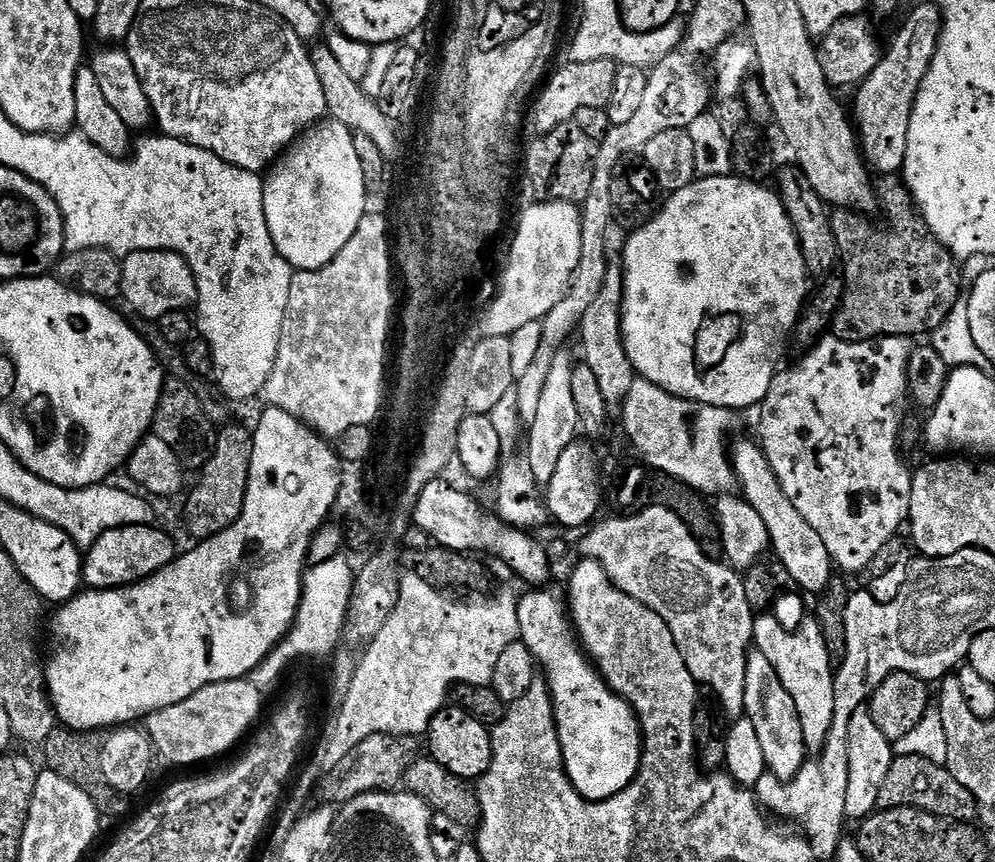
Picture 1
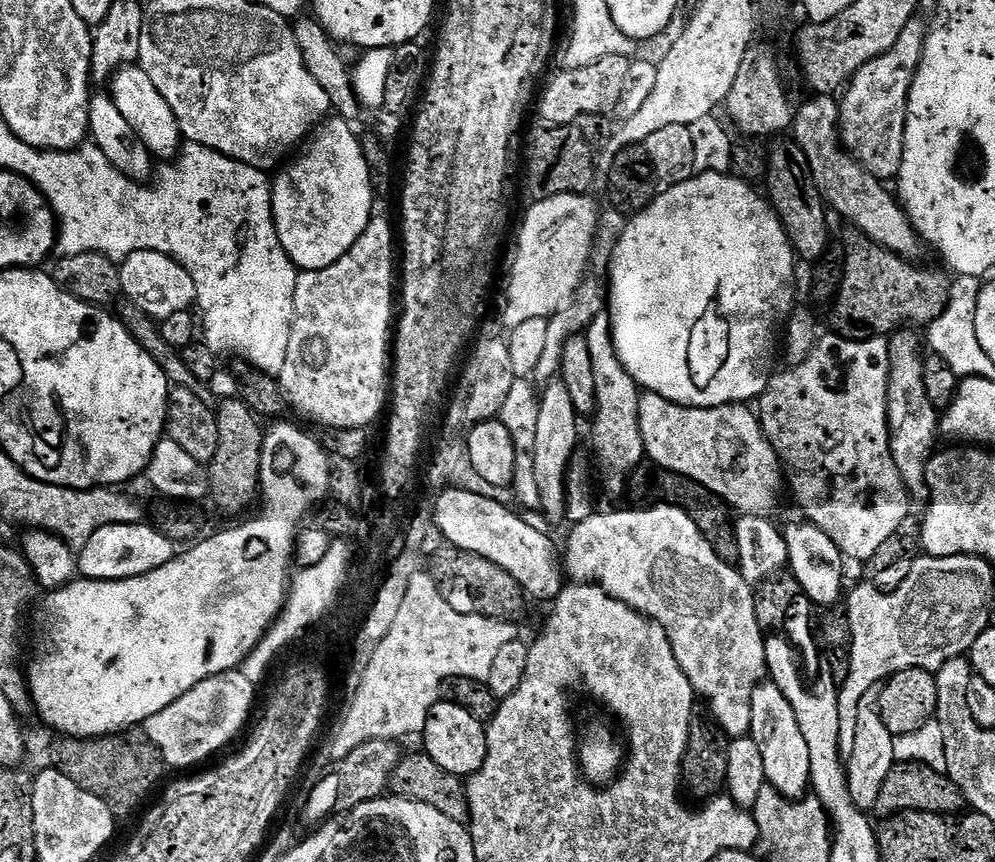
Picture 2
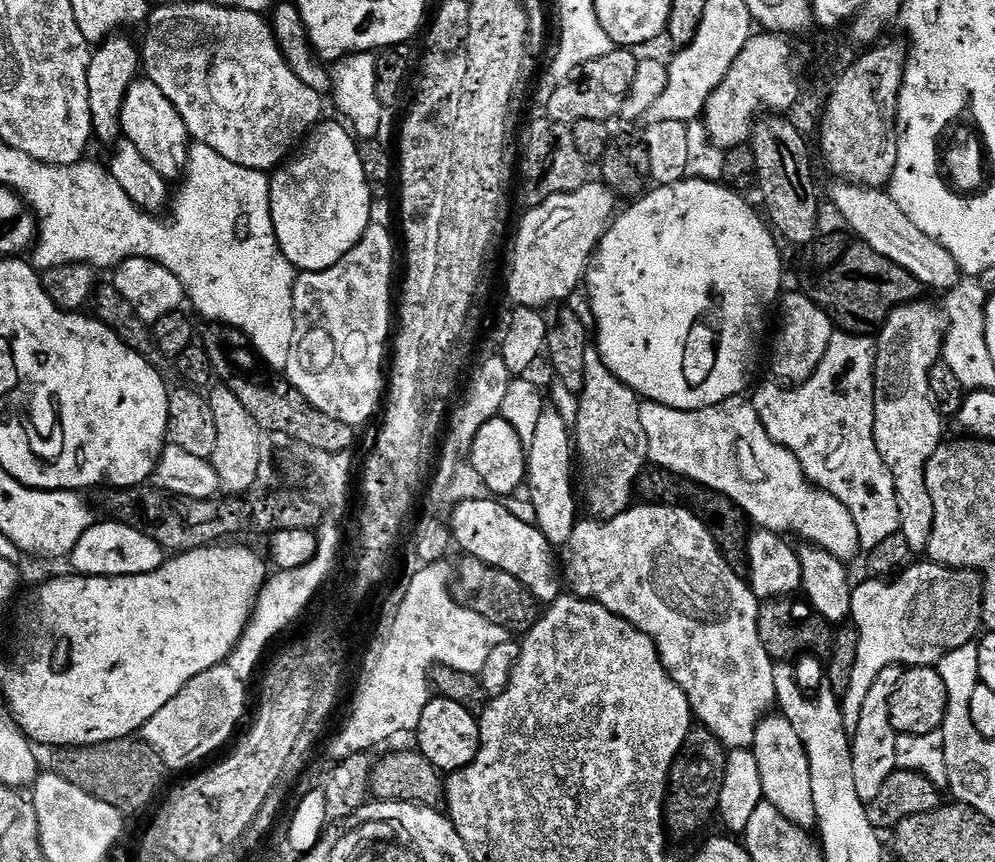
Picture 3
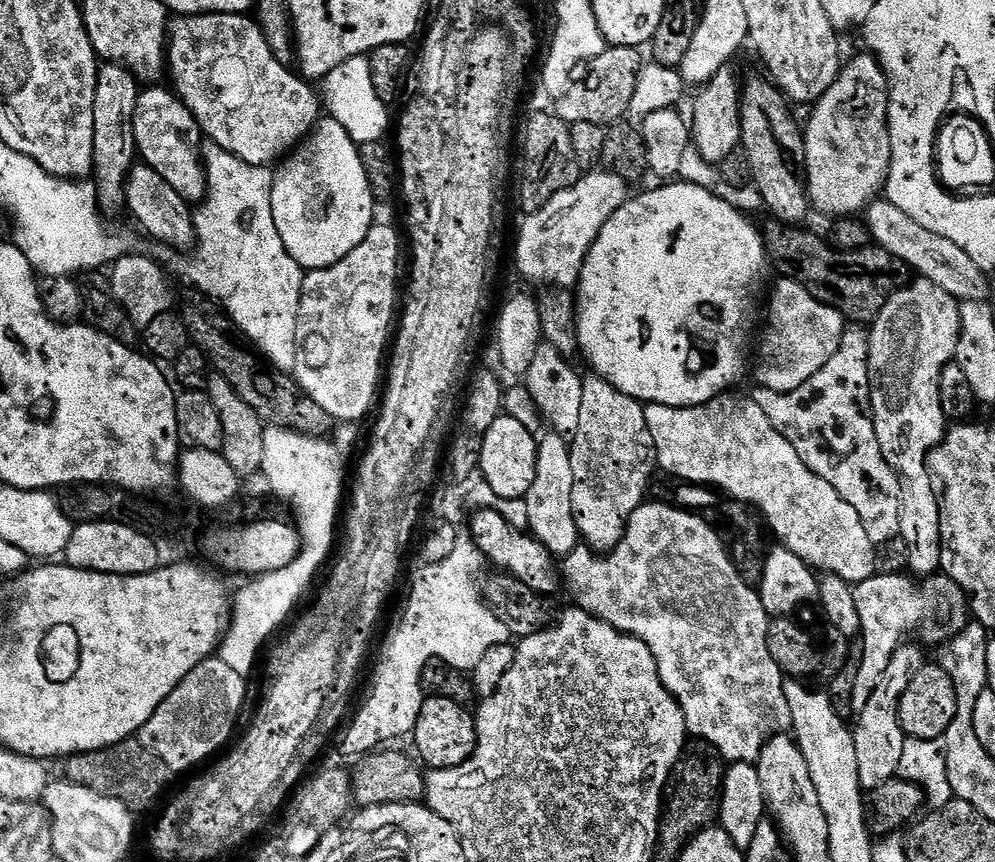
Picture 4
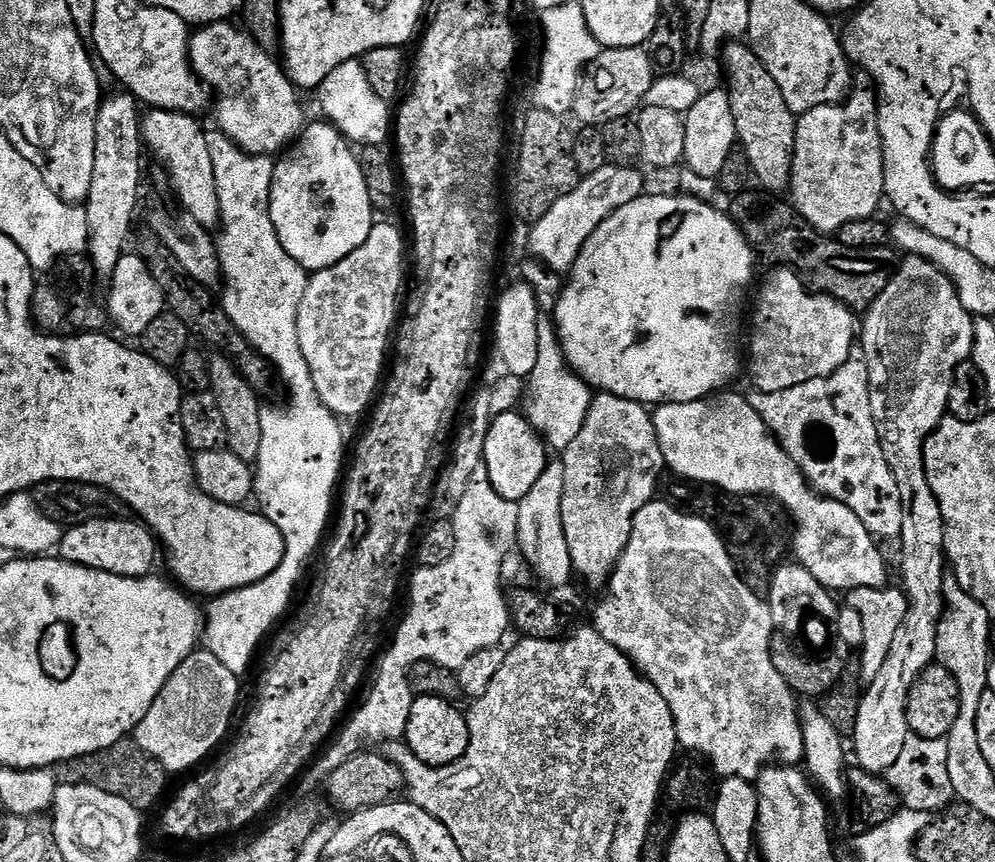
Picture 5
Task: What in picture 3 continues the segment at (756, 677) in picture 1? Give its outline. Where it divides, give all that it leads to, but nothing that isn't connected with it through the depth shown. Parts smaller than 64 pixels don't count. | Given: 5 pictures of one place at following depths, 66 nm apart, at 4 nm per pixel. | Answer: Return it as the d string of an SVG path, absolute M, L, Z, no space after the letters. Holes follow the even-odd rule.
M769 714L756 728L750 751L754 758L758 758L758 771L762 774L765 801L775 806L782 815L790 818L790 822L794 822L800 828L815 829L816 811L814 790L810 790L810 762L806 758L802 738L798 738L798 730L790 726L783 714Z

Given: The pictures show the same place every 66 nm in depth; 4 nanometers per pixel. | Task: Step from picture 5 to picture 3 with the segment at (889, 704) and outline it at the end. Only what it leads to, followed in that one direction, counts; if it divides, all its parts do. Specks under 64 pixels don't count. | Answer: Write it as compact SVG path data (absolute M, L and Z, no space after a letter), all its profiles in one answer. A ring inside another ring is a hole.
M921 298L911 300L909 304L899 304L884 319L875 337L874 438L878 454L882 454L894 478L900 511L899 532L906 542L910 542L913 554L923 553L930 542L934 526L934 502L930 502L930 490L926 486L926 466L945 439L946 423L941 409L932 399L928 381L932 368L942 360L946 324L941 309L927 304L926 300ZM893 666L882 670L874 682L874 686L868 688L866 698L860 707L859 716L855 717L856 732L851 737L852 762L854 764L854 787L858 790L858 798L870 802L878 798L882 790L882 782L890 778L890 774L897 771L896 765L896 740L898 733L888 721L888 703L894 694L894 690L900 681L901 669Z

